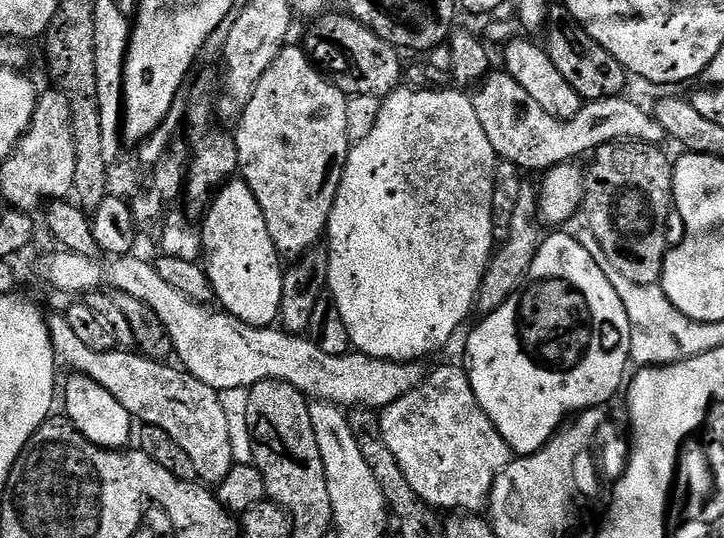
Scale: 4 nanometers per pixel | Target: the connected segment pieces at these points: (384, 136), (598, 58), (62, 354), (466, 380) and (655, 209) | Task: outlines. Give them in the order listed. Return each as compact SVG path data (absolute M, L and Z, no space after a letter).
M401 86L388 96L383 97L378 122L374 124L374 131L365 138L363 142L351 145L348 150L348 161L342 174L340 189L336 195L336 201L332 207L332 213L328 219L328 230L326 233L326 247L328 250L328 287L327 291L334 298L338 306L338 314L342 314L342 322L346 322L346 330L352 339L352 348L357 352L363 352L365 356L372 356L375 360L398 360L401 362L420 362L431 352L436 352L456 331L460 328L460 323L467 318L476 308L476 296L480 292L480 283L484 277L484 272L488 268L488 262L494 255L494 243L492 244L492 207L496 204L496 164L498 157L494 146L490 146L490 138L486 138L486 130L482 130L482 122L478 122L478 114L474 114L472 96L460 90L452 92L428 92L429 90L417 90L407 86Z
M556 2L548 9L548 22L543 29L543 47L546 49L550 62L558 66L562 78L579 94L581 101L609 100L621 95L627 86L629 73L615 58L610 55L594 38L590 38L587 30L582 28L572 17L563 3Z
M67 315L51 317L48 320L48 333L52 339L52 349L56 352L57 361L64 364L73 373L89 376L98 386L106 386L122 406L141 425L158 426L158 430L166 430L186 455L194 462L197 477L205 485L219 486L223 484L226 474L230 474L236 463L231 449L229 423L222 408L220 393L206 386L206 382L198 382L188 372L179 367L171 368L171 363L150 360L143 354L132 350L113 350L99 352L90 350L74 334L74 326L70 326Z
M463 367L440 368L433 376L431 373L417 388L410 390L410 394L383 408L379 417L382 438L386 446L390 446L390 454L398 458L398 466L402 466L406 482L414 486L414 494L437 510L452 508L448 510L459 510L464 514L479 513L488 503L494 482L514 459L512 449L476 400L470 378Z
M619 140L598 149L591 157L592 165L584 172L584 203L582 216L585 216L586 227L598 238L598 246L606 250L610 266L630 278L635 284L660 284L664 272L664 258L668 254L668 219L674 216L672 199L673 161L668 161L663 147L654 144L643 144L641 140Z

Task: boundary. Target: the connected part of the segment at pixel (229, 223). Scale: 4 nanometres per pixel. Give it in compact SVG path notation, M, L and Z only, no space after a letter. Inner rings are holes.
M233 178L212 197L202 223L202 267L208 273L219 307L236 320L255 328L277 323L286 276L280 273L282 257L277 252L262 218L262 206L243 178Z

